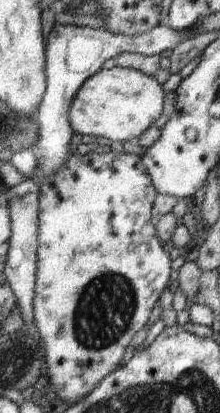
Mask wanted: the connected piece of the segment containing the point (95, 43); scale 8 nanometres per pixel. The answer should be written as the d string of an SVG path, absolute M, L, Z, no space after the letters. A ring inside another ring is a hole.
M59 22L53 25L46 38L46 91L35 112L40 134L36 145L42 152L41 158L37 159L40 170L36 182L39 187L44 183L44 178L63 166L72 154L70 142L75 132L71 128L68 117L70 102L79 87L103 66L104 61L124 52L160 55L163 50L174 49L187 37L188 31L172 29L167 23L159 24L149 32L132 37L113 34L103 27L94 28Z

